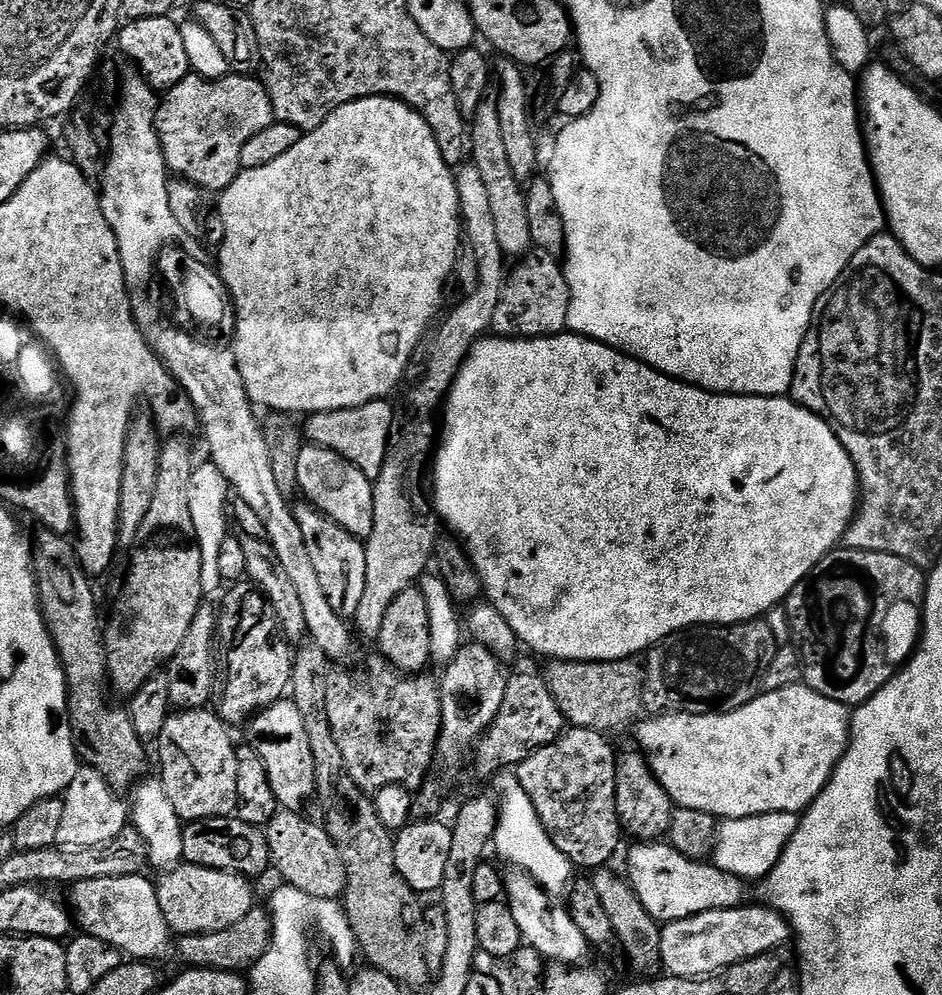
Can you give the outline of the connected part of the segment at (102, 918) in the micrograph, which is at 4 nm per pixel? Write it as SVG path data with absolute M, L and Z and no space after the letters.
M137 874L122 878L94 878L90 882L78 882L70 888L70 908L75 923L79 927L81 924L87 935L114 946L136 962L156 962L159 956L170 952L174 940L174 933L168 928L159 906L156 884L146 877Z

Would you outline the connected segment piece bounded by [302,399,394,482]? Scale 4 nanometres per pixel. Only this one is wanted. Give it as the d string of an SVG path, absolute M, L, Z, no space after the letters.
M383 399L366 402L357 408L334 410L333 412L313 412L305 419L308 421L303 421L303 435L309 444L317 444L326 450L334 450L334 454L342 454L342 458L346 458L346 462L358 466L358 470L362 470L362 474L366 474L368 480L375 482L378 474L382 474L382 462L386 462L388 439L392 437L394 408L391 403L389 405L388 403L387 399Z

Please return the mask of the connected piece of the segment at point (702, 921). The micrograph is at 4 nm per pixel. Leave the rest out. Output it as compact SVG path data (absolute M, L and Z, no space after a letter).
M767 906L760 908L723 908L710 910L685 920L675 920L661 927L663 971L678 978L703 978L742 962L758 954L766 954L789 943L787 920Z

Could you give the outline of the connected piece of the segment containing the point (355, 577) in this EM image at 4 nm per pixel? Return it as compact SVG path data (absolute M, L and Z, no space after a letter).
M300 502L295 505L296 521L302 529L302 538L306 538L306 550L314 562L318 582L330 602L334 614L343 620L351 621L358 614L358 605L362 602L362 593L366 590L366 550L364 541L354 534L342 530L326 514L322 514L313 504Z

